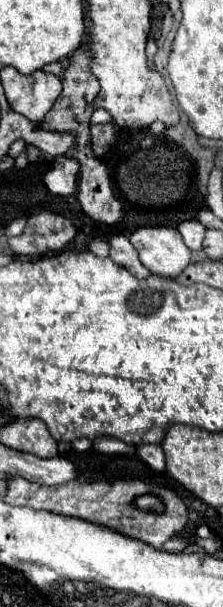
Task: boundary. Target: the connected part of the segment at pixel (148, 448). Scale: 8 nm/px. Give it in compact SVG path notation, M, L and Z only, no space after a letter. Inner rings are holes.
M151 443L151 445L139 445L139 447L135 447L135 455L141 461L145 461L151 469L165 471L165 455L163 455L161 445L155 445L155 443Z

